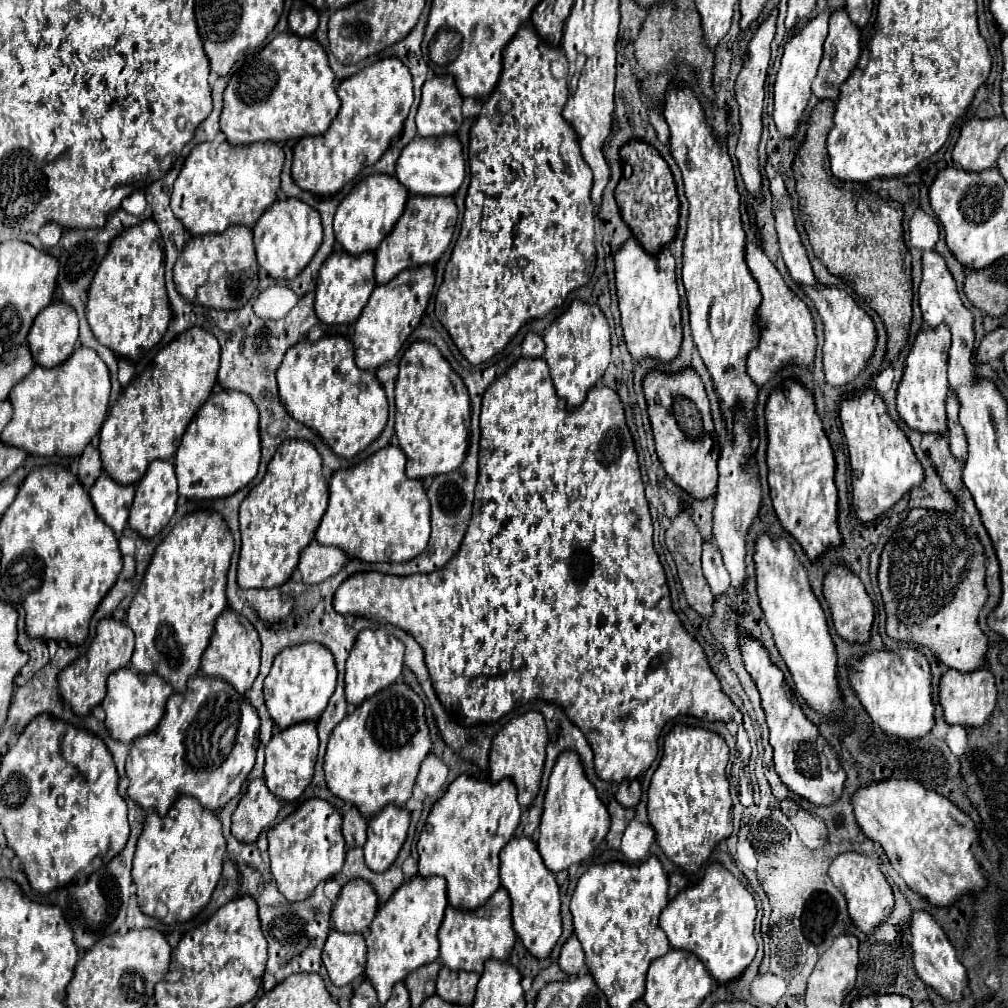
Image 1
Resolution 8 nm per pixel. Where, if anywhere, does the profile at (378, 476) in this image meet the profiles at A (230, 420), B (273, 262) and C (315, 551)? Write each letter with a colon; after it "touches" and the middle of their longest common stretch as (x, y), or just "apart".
A: apart
B: apart
C: touches (332, 545)

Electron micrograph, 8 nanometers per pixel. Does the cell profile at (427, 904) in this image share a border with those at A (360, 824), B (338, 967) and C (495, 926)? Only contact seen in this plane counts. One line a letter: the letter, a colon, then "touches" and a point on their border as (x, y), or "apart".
A: apart
B: touches (365, 955)
C: touches (438, 932)

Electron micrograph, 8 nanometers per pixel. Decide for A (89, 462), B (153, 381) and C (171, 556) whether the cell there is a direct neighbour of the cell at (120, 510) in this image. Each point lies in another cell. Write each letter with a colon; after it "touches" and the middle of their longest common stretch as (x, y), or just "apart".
A: touches (94, 481)
B: touches (116, 480)
C: apart

